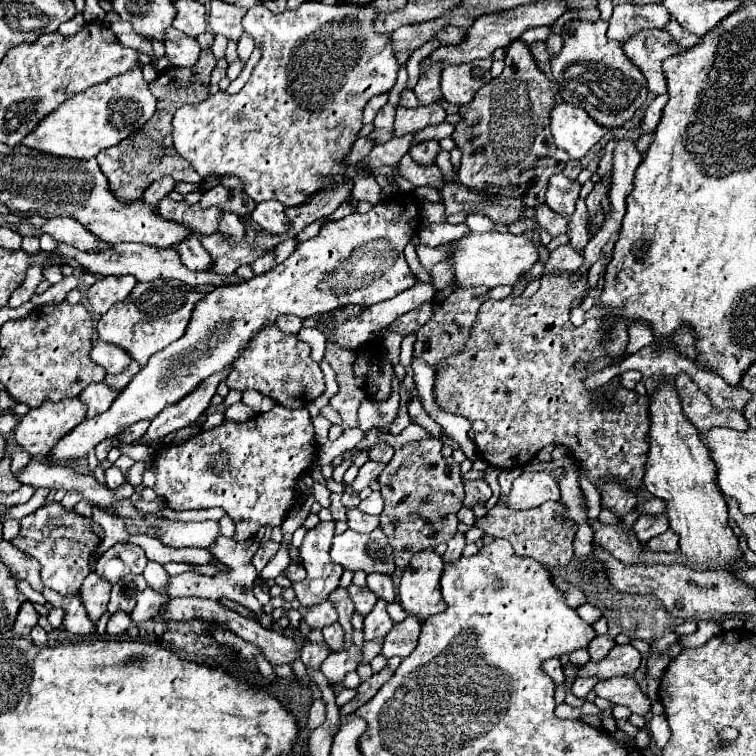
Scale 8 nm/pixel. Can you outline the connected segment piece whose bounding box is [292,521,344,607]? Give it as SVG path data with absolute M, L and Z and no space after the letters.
M320 521L316 527L308 529L304 543L300 547L300 557L304 559L306 579L294 583L296 597L304 607L312 607L316 603L324 603L338 587L338 579L342 575L342 567L330 561L330 545L334 537L334 521Z

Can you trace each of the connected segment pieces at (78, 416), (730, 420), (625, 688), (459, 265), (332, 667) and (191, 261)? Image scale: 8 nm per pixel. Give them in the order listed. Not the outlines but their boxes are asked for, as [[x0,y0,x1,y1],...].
[[16,397,86,457],[674,371,748,433],[594,677,650,715],[446,233,538,285],[320,647,362,687],[176,235,210,271]]

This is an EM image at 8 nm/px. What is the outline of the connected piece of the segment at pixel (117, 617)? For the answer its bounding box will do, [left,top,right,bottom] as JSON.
[108,613,132,635]

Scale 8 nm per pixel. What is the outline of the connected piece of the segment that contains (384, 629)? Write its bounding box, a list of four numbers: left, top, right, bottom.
[364,599,394,641]

